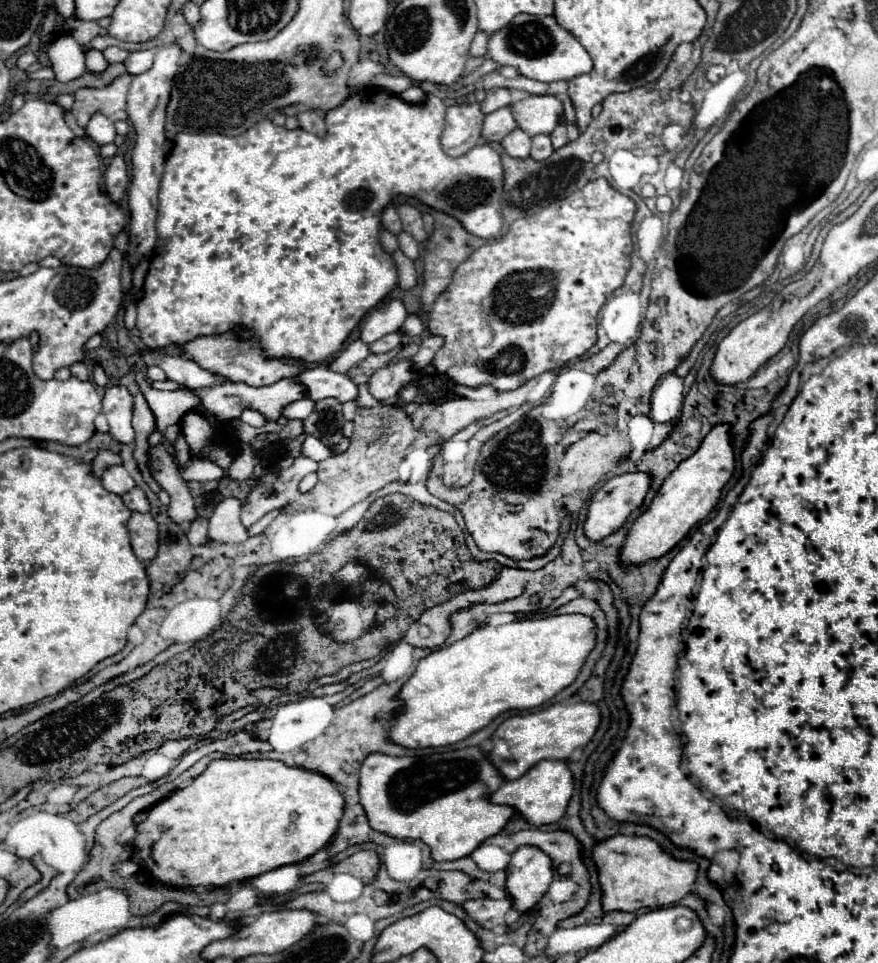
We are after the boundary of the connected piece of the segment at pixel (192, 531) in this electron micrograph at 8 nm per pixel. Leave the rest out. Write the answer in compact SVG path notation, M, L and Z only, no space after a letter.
M198 517L194 520L194 522L190 524L186 536L188 536L190 544L196 544L196 546L206 544L206 542L208 542L208 519Z

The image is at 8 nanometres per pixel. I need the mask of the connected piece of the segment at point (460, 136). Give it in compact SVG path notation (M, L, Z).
M480 102L454 104L446 108L446 128L442 134L442 148L448 156L462 156L482 142L484 114Z

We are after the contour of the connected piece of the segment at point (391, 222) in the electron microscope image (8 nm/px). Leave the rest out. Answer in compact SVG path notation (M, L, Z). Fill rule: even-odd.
M388 206L388 208L384 210L384 214L382 214L382 226L384 226L388 232L392 232L394 236L398 236L398 234L402 232L402 222L400 222L398 212L396 212L394 206Z

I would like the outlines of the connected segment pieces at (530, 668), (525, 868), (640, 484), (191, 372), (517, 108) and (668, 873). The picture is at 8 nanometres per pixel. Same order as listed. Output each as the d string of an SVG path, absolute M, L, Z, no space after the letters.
M584 614L548 616L504 626L476 628L466 638L434 650L420 660L414 676L400 692L400 698L406 702L406 706L390 726L390 740L406 748L438 748L468 738L470 734L488 726L502 712L538 708L576 680L594 646L596 624Z
M520 846L508 864L508 894L514 908L530 910L548 892L554 880L550 856L536 846Z
M646 472L620 474L620 476L614 476L612 480L608 480L592 496L592 502L590 502L590 508L588 508L588 516L586 516L586 522L584 522L584 534L590 540L604 540L612 532L616 532L628 520L628 516L636 508L640 508L644 504L644 498L646 498L646 494L650 490L650 484L652 484L652 480L650 480L650 474L646 474Z
M144 350L142 358L148 366L160 366L166 372L168 380L178 382L180 386L186 386L186 388L202 388L202 386L214 386L214 384L226 382L222 376L200 368L192 360L184 360L178 356L166 356L156 350Z
M550 94L528 96L512 104L510 108L518 122L518 128L522 128L530 136L550 134L558 124L566 124L562 100Z
M612 836L598 842L592 858L598 866L598 878L604 892L604 910L636 912L640 908L662 908L678 904L694 886L698 864L692 860L676 860L672 854L646 836Z

